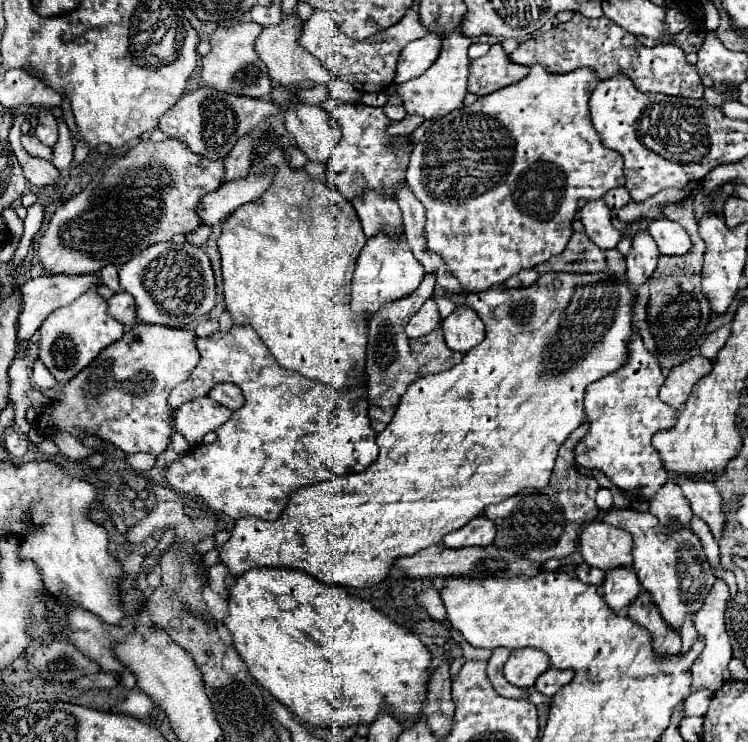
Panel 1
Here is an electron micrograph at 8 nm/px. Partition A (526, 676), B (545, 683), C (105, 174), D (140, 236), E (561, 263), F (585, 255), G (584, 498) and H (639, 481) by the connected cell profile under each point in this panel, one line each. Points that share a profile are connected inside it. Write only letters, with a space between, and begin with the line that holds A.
A
B
C D
E F
G
H

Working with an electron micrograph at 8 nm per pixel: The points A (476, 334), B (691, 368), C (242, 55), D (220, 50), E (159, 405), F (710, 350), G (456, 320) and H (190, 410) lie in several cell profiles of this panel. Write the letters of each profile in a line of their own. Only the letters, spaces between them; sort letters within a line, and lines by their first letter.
A G
B
C D
E
F
H

